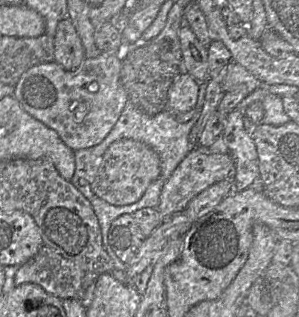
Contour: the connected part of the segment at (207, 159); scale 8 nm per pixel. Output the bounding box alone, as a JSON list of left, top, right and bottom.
[157,147,234,221]

